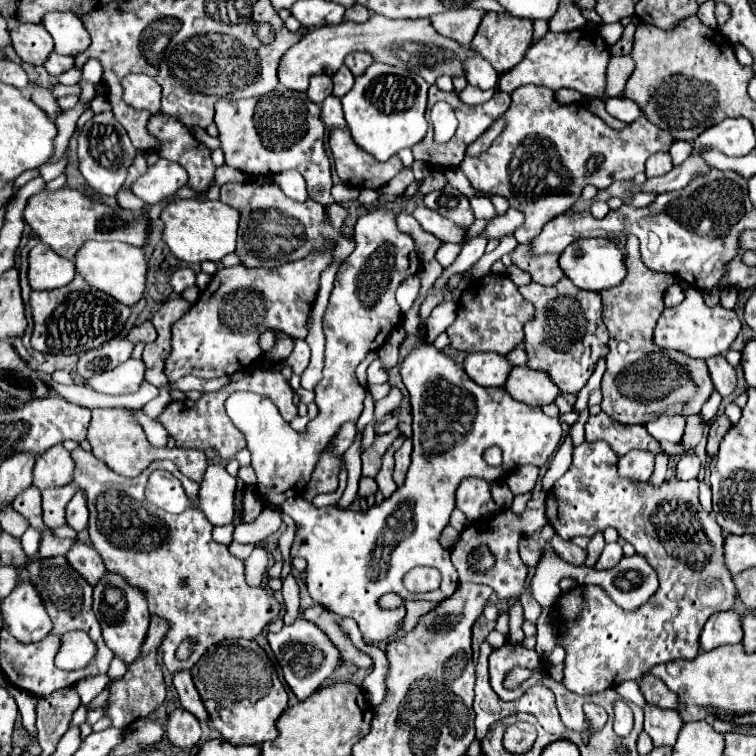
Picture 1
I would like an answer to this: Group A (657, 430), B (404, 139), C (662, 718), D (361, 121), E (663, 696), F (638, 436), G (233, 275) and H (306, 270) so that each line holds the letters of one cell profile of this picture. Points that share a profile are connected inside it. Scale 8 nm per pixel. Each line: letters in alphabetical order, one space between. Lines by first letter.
A
B D
C
E
F
G H

